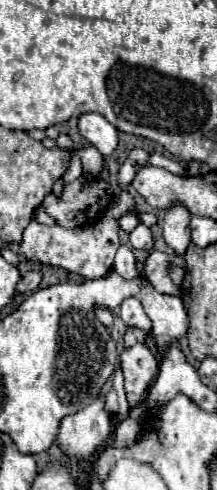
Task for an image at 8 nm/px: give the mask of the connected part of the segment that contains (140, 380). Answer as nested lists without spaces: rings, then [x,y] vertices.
[[[138,342],[132,348],[120,350],[120,366],[126,380],[128,402],[130,406],[136,406],[146,394],[150,380],[156,378],[160,372],[158,360],[144,344]]]

